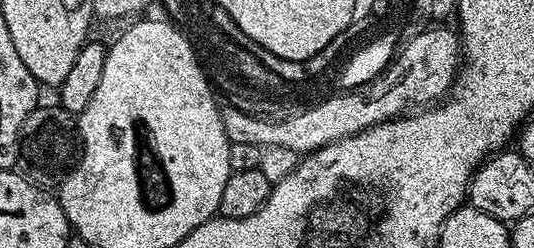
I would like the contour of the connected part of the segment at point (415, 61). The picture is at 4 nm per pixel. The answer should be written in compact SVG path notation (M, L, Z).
M444 26L431 27L413 36L398 48L389 66L373 80L359 88L340 92L340 97L312 104L301 114L291 113L280 121L266 121L263 117L251 117L246 108L237 110L239 127L237 137L229 135L231 143L249 143L262 147L289 147L297 154L306 155L334 141L351 137L382 121L393 121L411 110L440 100L451 87L461 65L461 41L458 34Z

